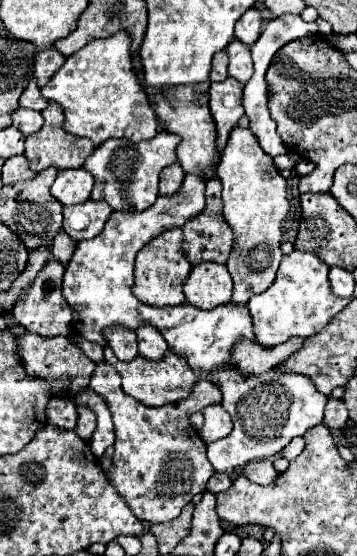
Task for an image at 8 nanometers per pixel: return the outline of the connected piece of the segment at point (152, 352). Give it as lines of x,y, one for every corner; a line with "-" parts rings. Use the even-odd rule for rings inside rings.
141,326
137,328
137,340
139,340
139,354
147,360
161,360
165,356
165,350
167,350
167,344
163,340
163,336
151,328
151,326

